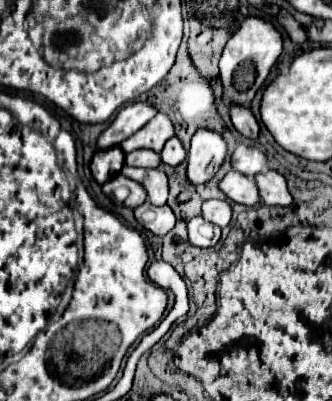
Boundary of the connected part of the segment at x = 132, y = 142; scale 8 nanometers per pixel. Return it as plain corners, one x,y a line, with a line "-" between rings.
157,113
143,129
139,129
129,139
125,139
121,143
121,149
125,153
135,151
135,149
151,149
155,153
161,153
161,149
169,137
173,137
173,125
167,115

